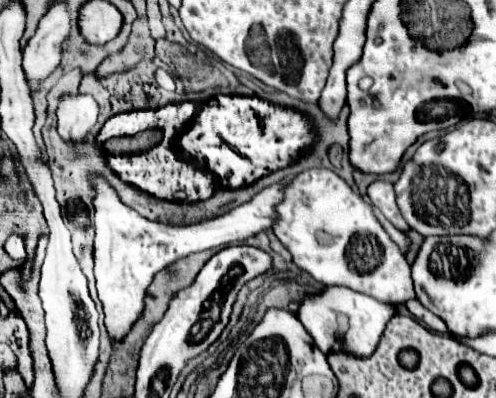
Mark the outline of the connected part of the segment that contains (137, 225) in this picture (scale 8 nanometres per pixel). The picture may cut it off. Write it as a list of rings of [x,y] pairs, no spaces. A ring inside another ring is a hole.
[[[89,172],[91,188],[95,190],[93,208],[95,208],[95,280],[99,300],[105,310],[105,324],[109,328],[111,340],[123,338],[131,324],[139,318],[143,310],[143,298],[147,286],[151,284],[153,276],[173,264],[175,260],[191,254],[201,252],[207,248],[223,248],[235,242],[243,242],[249,236],[271,228],[273,208],[275,202],[283,196],[283,186],[291,182],[285,178],[259,194],[255,194],[249,202],[233,208],[231,212],[215,218],[207,218],[195,224],[167,224],[149,220],[137,214],[133,208],[121,202],[115,188],[97,172]]]

